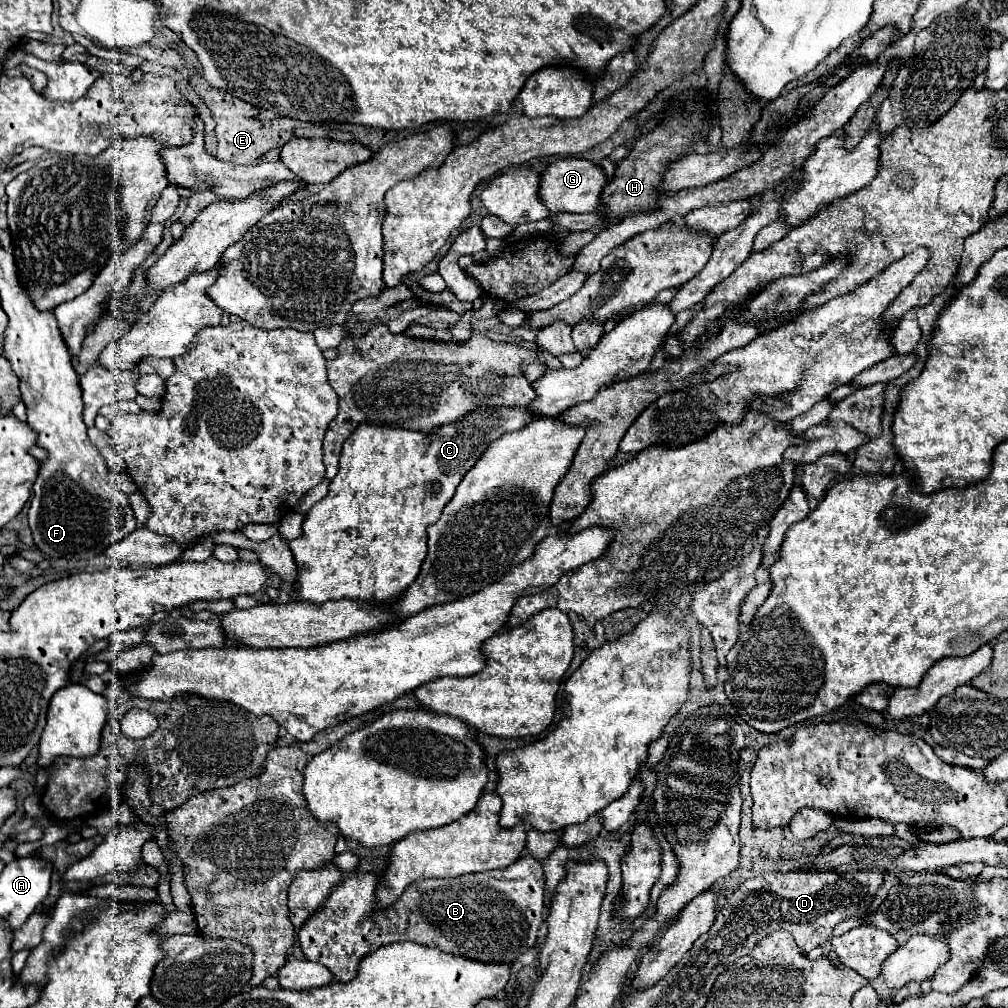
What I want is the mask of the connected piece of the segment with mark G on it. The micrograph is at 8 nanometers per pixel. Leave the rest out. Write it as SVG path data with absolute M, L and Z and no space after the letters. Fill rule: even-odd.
M558 159L554 161L540 179L540 201L548 207L552 215L558 213L592 213L600 205L600 193L606 185L604 171L586 159Z

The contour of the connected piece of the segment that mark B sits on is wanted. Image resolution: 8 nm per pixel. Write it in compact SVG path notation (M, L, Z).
M532 855L520 857L506 869L482 871L460 875L454 879L422 879L412 885L400 895L400 899L388 907L376 909L370 915L370 895L376 895L378 873L362 871L344 877L340 885L328 895L322 903L318 913L314 913L304 927L298 931L298 941L304 957L314 963L322 963L330 969L336 981L352 981L360 961L372 953L374 949L394 943L394 941L414 941L428 947L438 947L446 953L470 957L482 963L510 963L524 955L530 947L536 945L536 933L542 927L542 909L544 909L544 873L538 859Z

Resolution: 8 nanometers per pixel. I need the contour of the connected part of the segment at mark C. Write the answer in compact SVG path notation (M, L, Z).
M478 407L464 419L440 425L430 433L362 423L342 445L340 469L330 481L328 495L306 513L302 537L288 543L298 567L296 599L324 603L360 599L388 603L400 595L420 573L426 557L426 529L436 523L446 503L454 497L462 477L476 465L486 447L498 437L520 431L536 419L528 407Z

